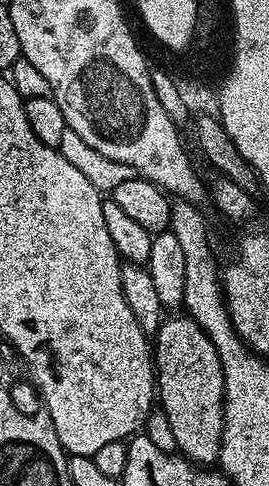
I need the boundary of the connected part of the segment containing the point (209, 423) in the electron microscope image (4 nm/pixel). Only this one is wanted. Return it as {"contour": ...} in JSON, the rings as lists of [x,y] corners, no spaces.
{"contour":[[[164,317],[153,335],[157,402],[169,418],[178,453],[196,464],[215,464],[219,461],[225,424],[225,376],[213,340],[209,340],[194,318],[182,317]]]}

